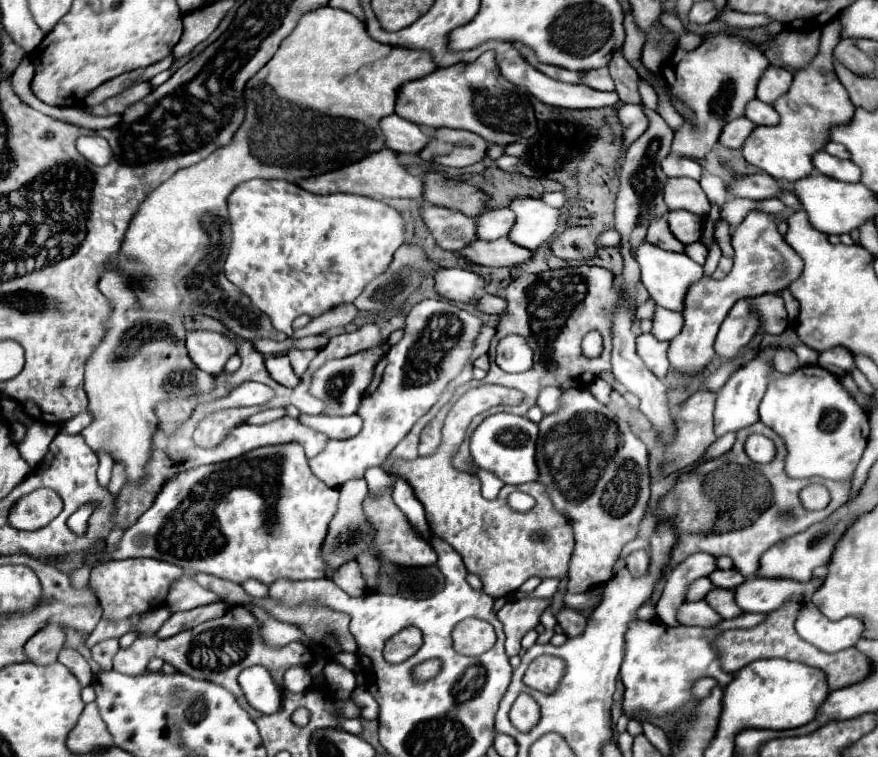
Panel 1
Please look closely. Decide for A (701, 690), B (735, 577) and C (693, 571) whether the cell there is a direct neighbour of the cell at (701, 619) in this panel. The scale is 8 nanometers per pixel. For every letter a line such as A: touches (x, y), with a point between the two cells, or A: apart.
A: apart
B: apart
C: touches (677, 612)

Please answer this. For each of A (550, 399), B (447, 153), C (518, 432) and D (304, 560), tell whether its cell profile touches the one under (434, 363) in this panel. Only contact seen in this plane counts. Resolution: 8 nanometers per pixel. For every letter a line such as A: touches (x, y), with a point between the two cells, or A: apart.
A: apart
B: apart
C: apart
D: touches (318, 477)

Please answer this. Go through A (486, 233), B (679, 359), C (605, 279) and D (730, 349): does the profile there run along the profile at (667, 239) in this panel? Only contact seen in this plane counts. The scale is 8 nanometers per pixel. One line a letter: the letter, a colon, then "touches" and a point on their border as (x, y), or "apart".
A: apart
B: apart
C: apart
D: apart

